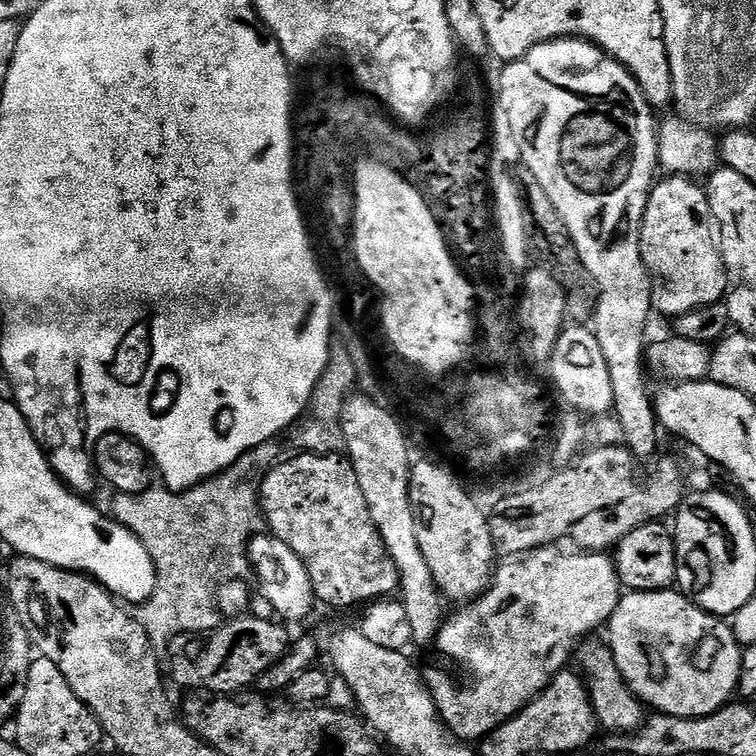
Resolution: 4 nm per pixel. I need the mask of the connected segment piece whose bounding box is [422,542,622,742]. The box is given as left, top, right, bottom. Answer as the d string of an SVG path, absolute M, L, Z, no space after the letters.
M559 543L545 544L541 548L535 548L532 552L524 552L520 556L509 556L499 561L494 575L488 585L487 592L482 596L477 596L475 600L465 603L461 612L456 612L447 617L440 625L440 632L436 635L434 648L444 655L444 661L437 668L432 668L427 673L423 673L422 679L428 685L428 691L432 693L432 701L436 704L436 710L440 714L449 732L453 736L464 742L476 742L487 737L489 732L493 732L498 725L507 722L511 716L516 716L524 707L529 704L534 697L543 692L545 686L551 682L561 671L565 669L568 659L573 659L578 648L578 641L587 637L595 628L603 629L608 621L612 619L614 610L618 606L622 595L622 585L620 575L616 572L616 565L611 555L603 551L577 550L568 546L564 549Z

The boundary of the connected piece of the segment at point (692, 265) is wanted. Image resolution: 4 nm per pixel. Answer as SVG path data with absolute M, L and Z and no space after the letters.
M672 174L657 179L648 195L640 231L640 249L649 276L658 285L654 304L669 318L707 304L719 304L729 291L728 272L720 256L707 191L695 179Z

